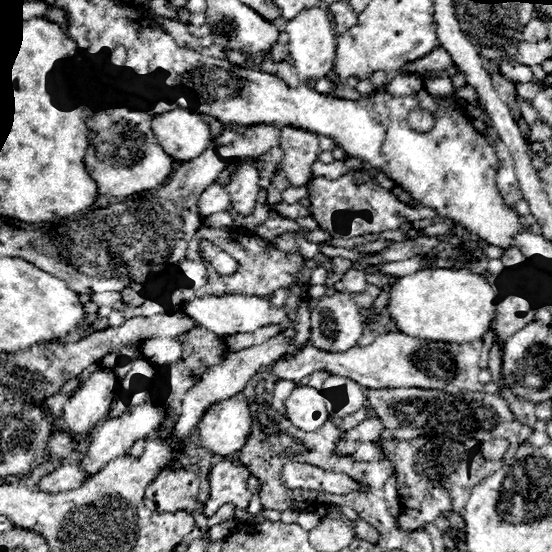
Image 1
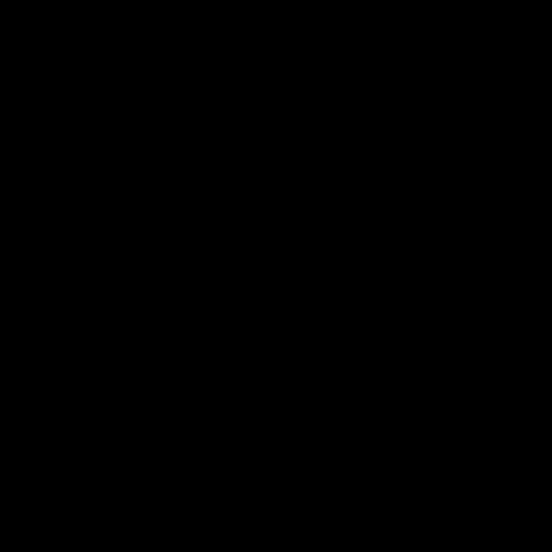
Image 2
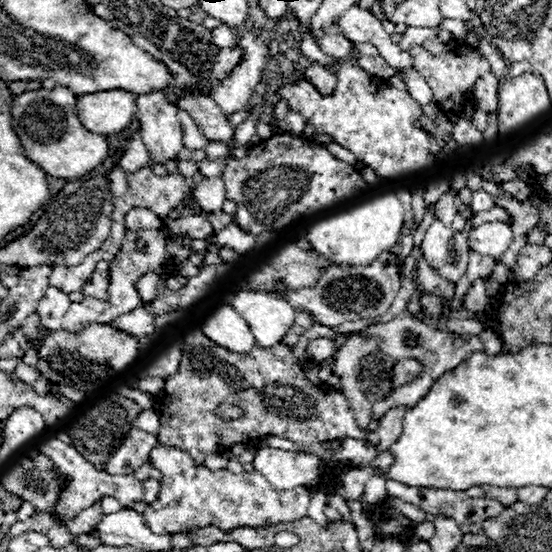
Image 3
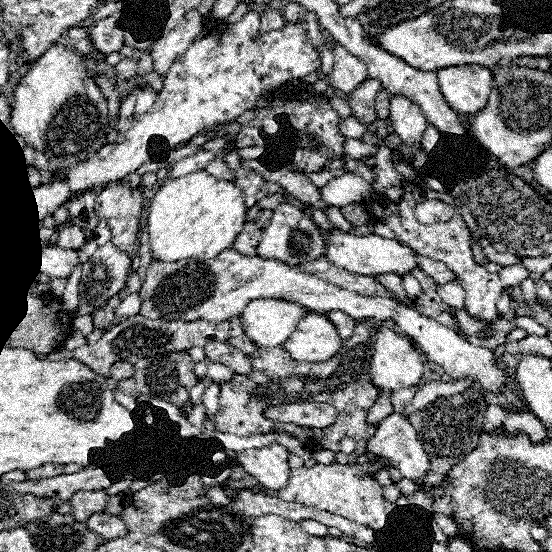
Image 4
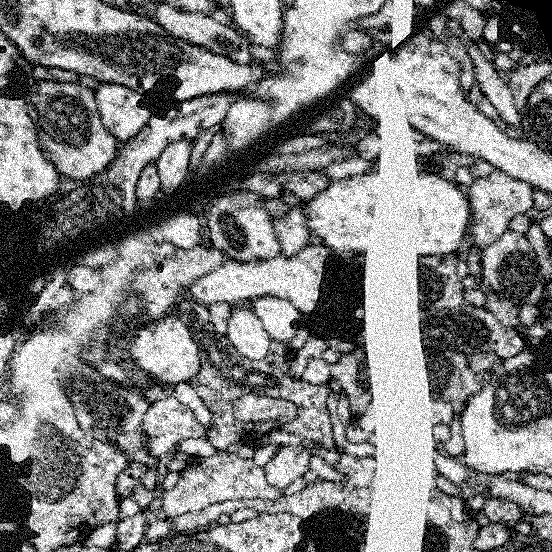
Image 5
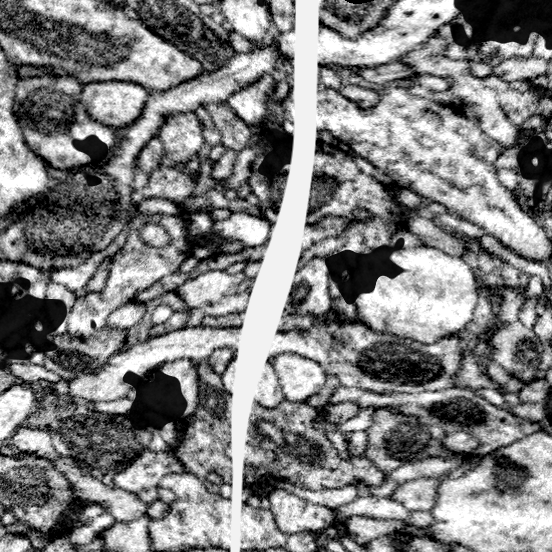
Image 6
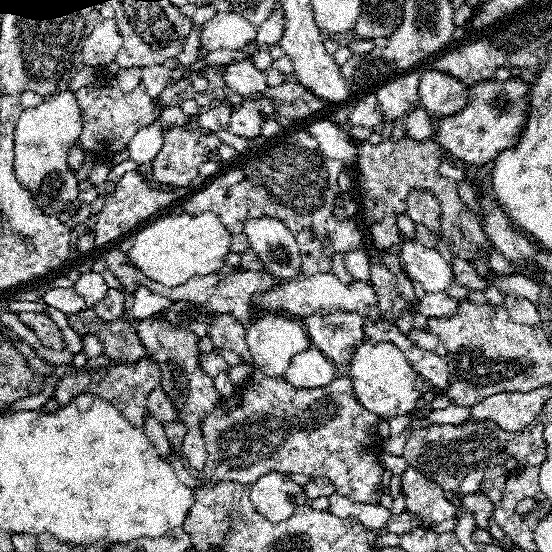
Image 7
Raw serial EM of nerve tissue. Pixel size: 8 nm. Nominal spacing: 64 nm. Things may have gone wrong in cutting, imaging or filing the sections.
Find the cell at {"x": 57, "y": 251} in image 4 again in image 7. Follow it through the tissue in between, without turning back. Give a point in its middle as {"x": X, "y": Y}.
{"x": 65, "y": 300}

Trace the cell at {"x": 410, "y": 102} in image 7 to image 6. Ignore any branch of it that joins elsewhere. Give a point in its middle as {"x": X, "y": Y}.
{"x": 184, "y": 136}

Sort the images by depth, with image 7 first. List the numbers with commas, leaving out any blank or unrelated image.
7, 3, 6, 4, 5, 1

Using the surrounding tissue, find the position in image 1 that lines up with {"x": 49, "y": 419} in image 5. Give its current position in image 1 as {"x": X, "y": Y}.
{"x": 120, "y": 496}

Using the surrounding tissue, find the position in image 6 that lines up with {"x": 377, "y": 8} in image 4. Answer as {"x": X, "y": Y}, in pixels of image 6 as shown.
{"x": 214, "y": 37}

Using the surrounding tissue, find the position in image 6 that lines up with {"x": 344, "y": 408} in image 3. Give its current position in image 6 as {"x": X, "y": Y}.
{"x": 365, "y": 464}

